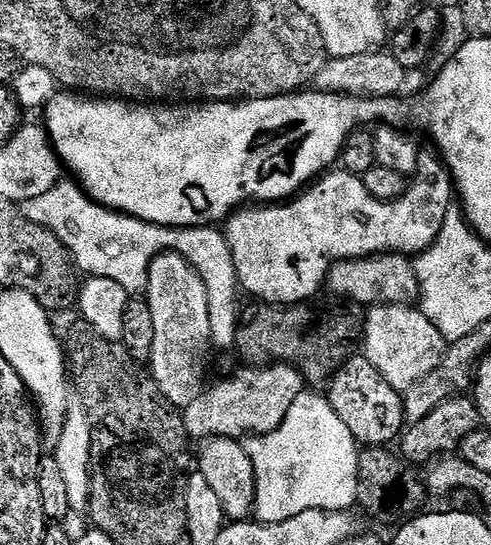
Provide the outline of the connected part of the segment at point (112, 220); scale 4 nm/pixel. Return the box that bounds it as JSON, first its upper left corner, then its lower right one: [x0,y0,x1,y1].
[21,180,239,296]

